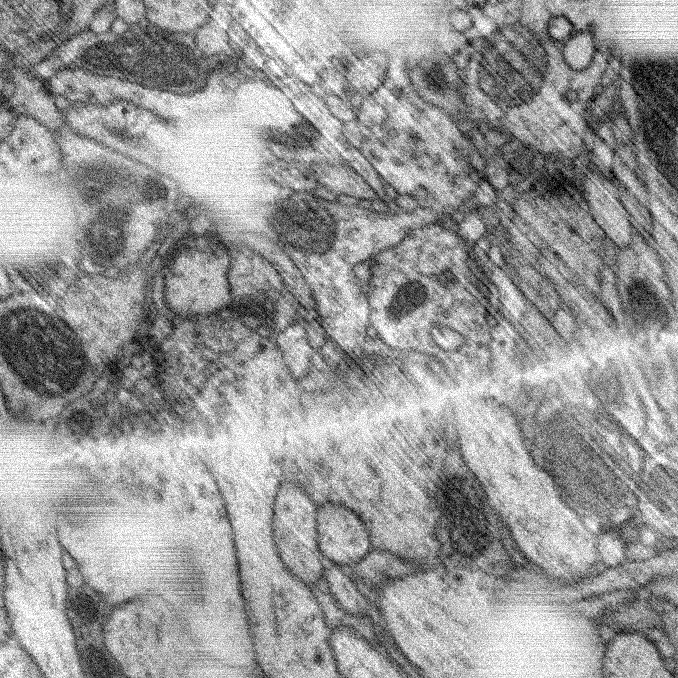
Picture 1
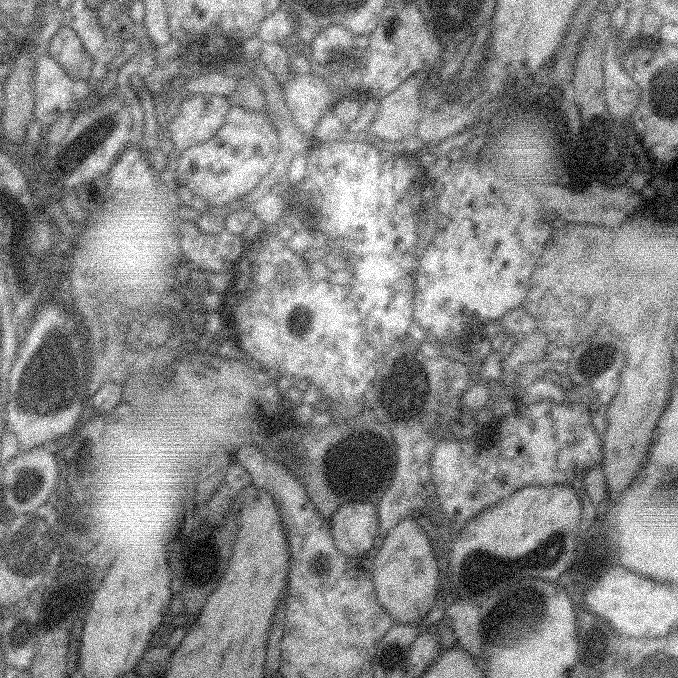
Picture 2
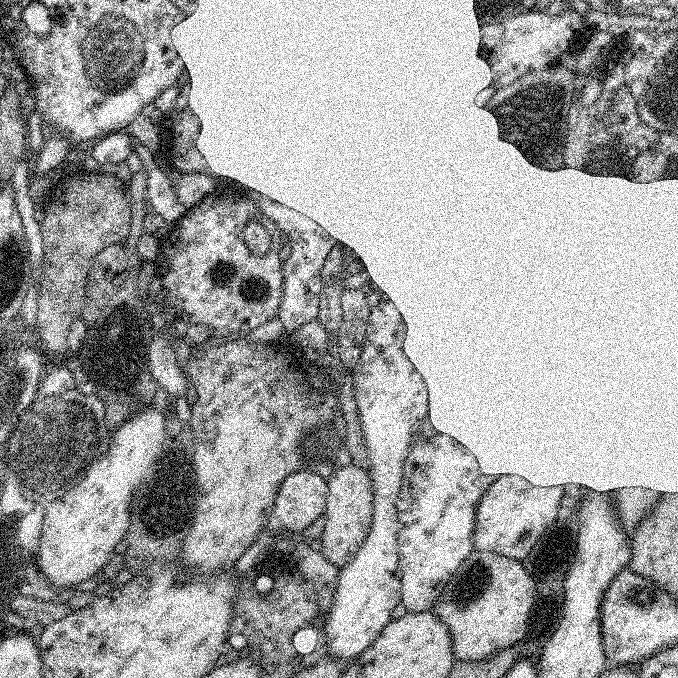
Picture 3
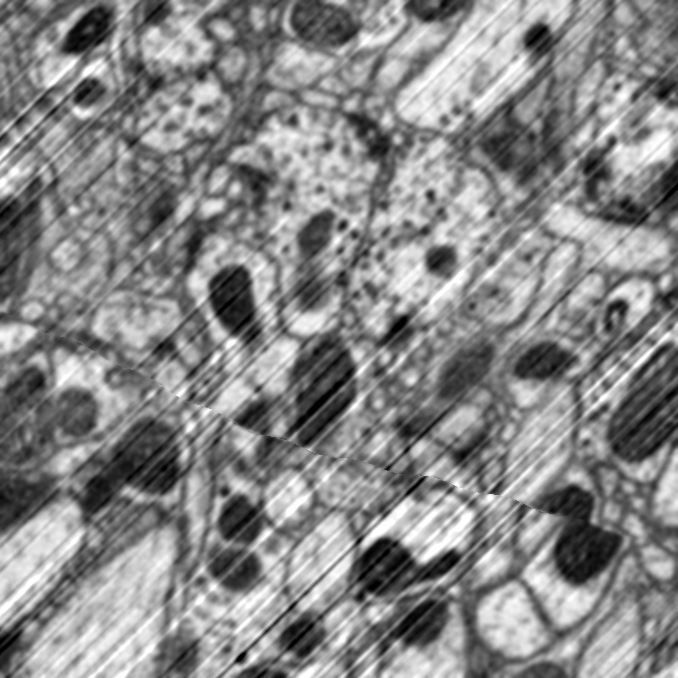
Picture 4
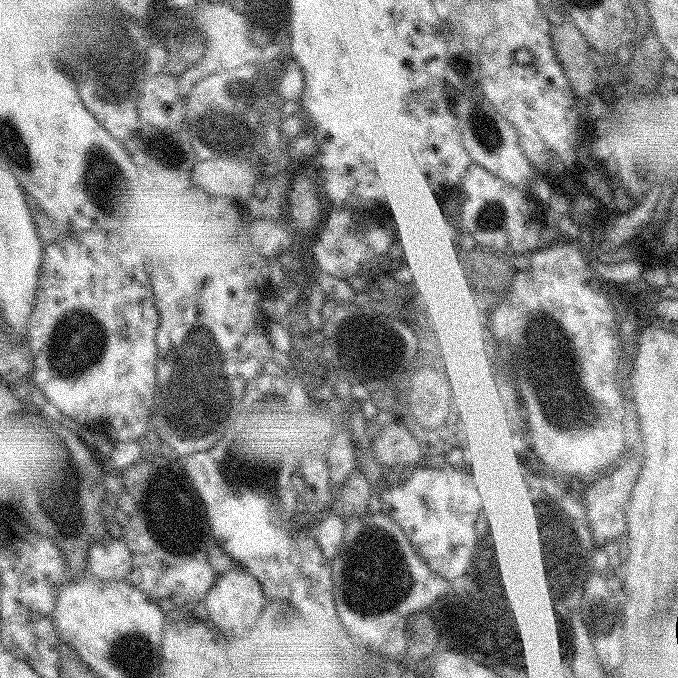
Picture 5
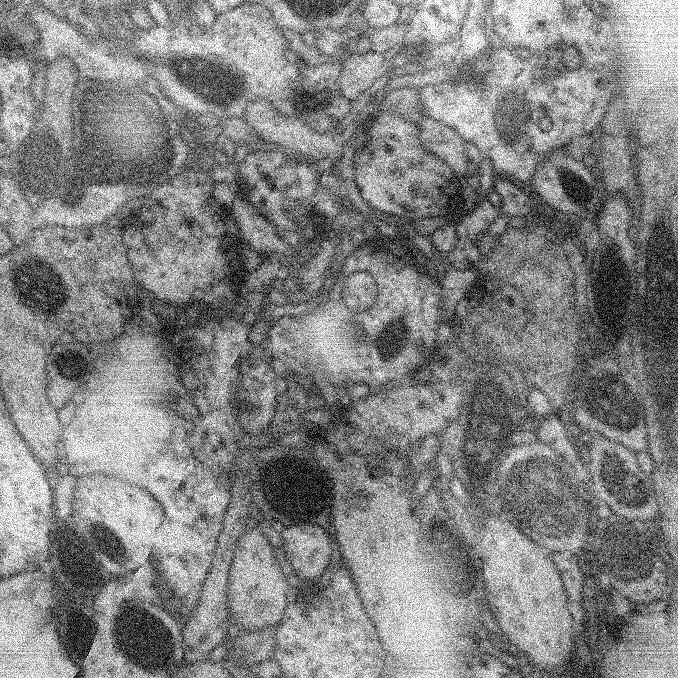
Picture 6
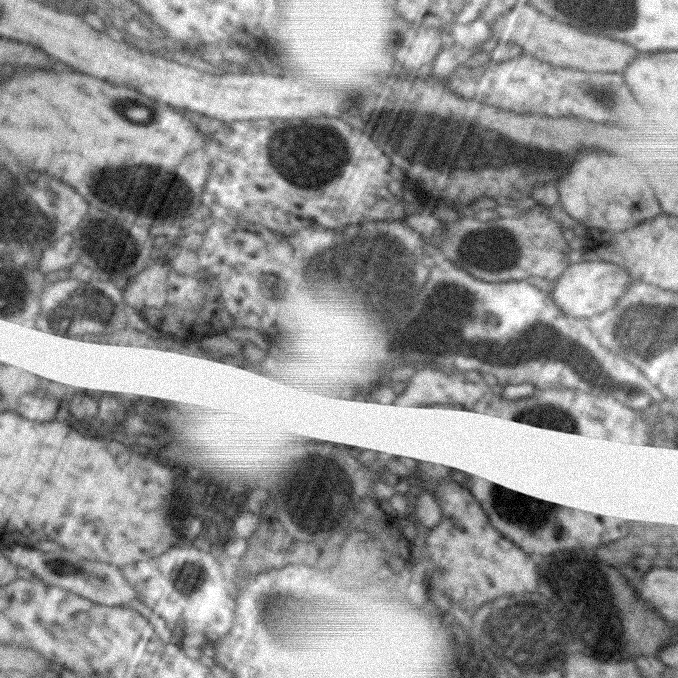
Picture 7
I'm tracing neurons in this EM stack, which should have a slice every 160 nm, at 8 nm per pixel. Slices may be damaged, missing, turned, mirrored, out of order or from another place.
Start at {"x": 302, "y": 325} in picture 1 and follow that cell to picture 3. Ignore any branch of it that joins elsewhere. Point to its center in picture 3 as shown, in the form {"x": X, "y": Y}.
{"x": 350, "y": 335}

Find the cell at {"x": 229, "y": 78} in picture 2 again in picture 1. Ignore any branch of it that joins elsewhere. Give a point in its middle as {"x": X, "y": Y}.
{"x": 513, "y": 76}

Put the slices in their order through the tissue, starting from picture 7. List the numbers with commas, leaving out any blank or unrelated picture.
7, 5, 4, 2, 6, 3, 1

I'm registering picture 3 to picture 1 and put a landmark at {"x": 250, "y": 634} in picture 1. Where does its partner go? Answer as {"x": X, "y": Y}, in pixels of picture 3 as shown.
{"x": 398, "y": 586}

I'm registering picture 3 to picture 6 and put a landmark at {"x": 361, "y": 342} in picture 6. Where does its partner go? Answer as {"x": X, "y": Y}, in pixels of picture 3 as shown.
{"x": 257, "y": 297}

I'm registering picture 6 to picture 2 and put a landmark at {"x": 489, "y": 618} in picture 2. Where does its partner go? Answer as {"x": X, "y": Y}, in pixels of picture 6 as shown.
{"x": 170, "y": 650}

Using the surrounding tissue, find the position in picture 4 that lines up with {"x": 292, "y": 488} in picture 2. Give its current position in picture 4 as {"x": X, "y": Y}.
{"x": 227, "y": 446}

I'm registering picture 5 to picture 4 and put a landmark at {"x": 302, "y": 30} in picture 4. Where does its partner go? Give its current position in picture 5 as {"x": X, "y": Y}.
{"x": 253, "y": 136}

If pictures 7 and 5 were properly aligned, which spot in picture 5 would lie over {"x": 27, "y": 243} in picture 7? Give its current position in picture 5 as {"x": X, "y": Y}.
{"x": 135, "y": 66}

